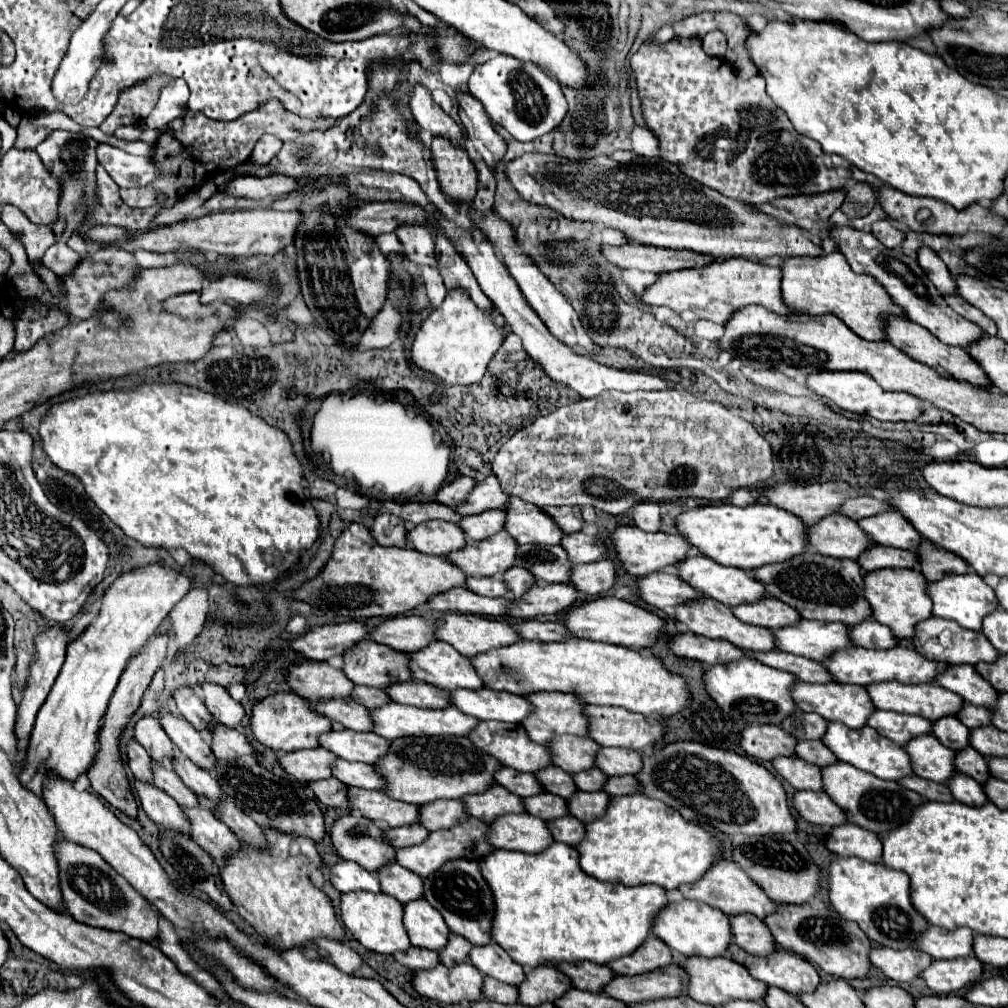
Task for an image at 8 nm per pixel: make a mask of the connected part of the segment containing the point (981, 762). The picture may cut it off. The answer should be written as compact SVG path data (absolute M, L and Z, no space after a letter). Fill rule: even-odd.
M964 747L962 751L956 751L954 767L956 767L958 773L964 773L978 783L986 783L986 779L990 777L986 759L972 747Z

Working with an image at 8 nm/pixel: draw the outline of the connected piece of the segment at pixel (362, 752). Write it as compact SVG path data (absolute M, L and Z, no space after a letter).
M330 729L320 735L320 747L332 751L336 757L346 761L360 761L374 765L384 751L388 751L388 739L376 733L352 731L352 729Z

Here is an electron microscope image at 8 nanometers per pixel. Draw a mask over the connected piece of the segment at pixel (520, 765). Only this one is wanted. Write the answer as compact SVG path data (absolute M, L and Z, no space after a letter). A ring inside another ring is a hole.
M478 723L470 733L468 739L474 743L476 749L492 755L494 759L498 759L500 765L522 771L522 773L536 773L540 767L548 767L550 763L550 753L546 749L546 745L538 745L532 743L524 729L520 725L514 723Z

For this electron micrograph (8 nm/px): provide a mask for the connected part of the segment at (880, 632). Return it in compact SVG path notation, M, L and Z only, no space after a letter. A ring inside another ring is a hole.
M864 619L858 625L850 625L848 637L854 645L860 645L866 649L892 649L896 645L896 639L892 639L892 633L888 631L888 627L872 619Z

